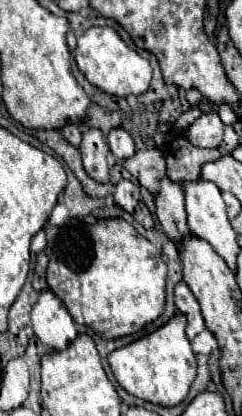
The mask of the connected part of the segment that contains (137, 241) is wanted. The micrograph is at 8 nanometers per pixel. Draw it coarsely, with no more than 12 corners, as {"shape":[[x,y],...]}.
{"shape":[[124,219],[60,231],[46,279],[102,339],[142,331],[168,267]]}

